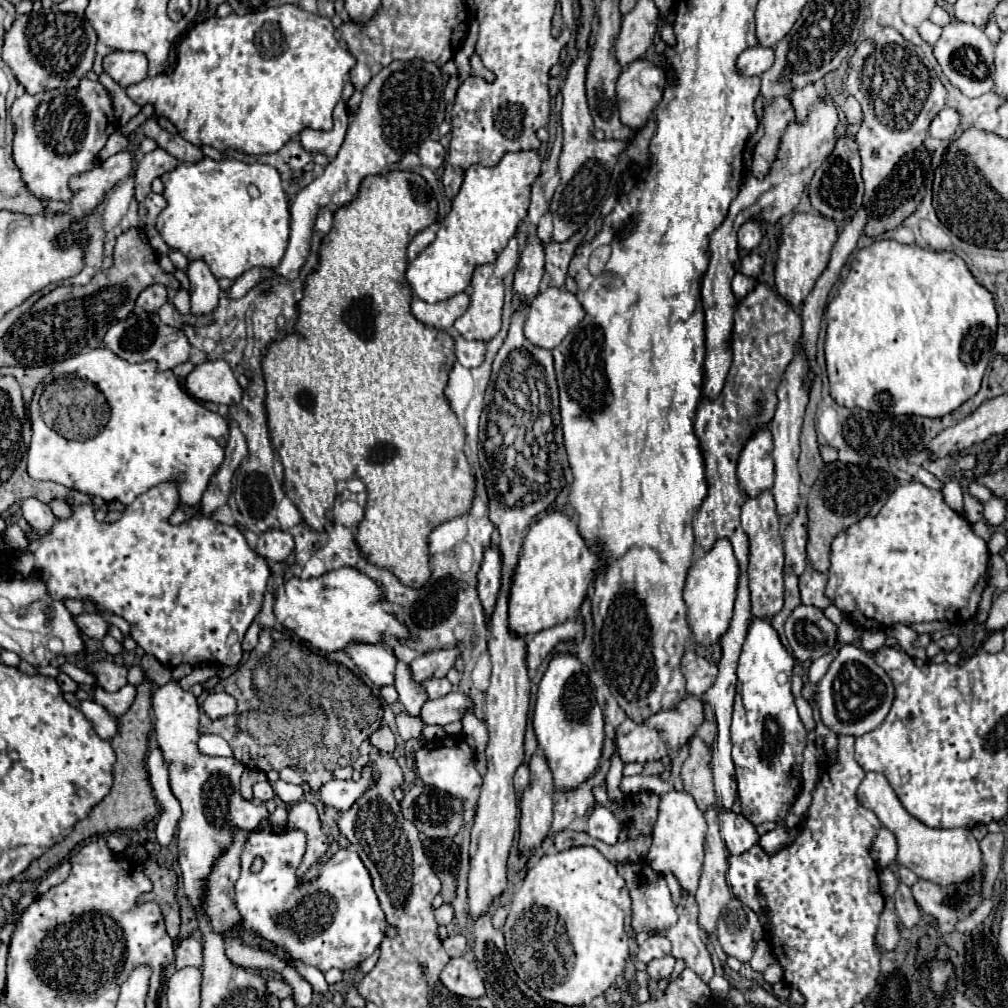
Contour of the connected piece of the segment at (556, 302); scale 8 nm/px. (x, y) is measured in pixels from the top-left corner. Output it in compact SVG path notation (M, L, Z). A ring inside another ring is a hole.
M547 288L531 302L523 334L533 346L553 350L583 320L583 316L583 308L575 294Z

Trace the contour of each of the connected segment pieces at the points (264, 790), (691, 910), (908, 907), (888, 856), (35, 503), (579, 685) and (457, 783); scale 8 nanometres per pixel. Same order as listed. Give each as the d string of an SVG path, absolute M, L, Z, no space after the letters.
M257 782L253 786L253 796L259 798L261 802L267 802L267 800L271 800L275 796L275 792L271 790L271 784L269 782Z
M683 894L683 906L677 906L677 914L679 922L665 932L665 936L673 944L671 954L685 960L687 968L691 968L705 984L709 984L709 980L713 978L713 964L705 942L701 942L695 898Z
M899 884L897 892L895 892L895 902L897 902L897 916L899 916L899 922L907 928L915 926L921 918L921 912L919 912L919 906L911 894L911 888L905 886L905 884Z
M881 828L875 842L873 842L873 846L871 846L873 860L879 864L879 868L885 868L895 860L895 854L897 854L895 836L887 828Z
M25 498L25 500L21 502L21 512L23 512L23 518L25 518L37 532L47 532L47 530L51 530L53 522L55 522L55 516L53 516L49 504L39 502L37 498Z
M555 654L549 662L547 672L541 678L539 692L537 692L537 704L533 712L533 728L537 734L539 748L543 750L543 756L549 762L549 768L553 772L555 788L577 788L583 784L589 776L595 774L599 760L601 760L601 748L605 740L603 732L603 712L595 698L595 686L589 678L589 668L573 654Z
M445 736L441 740L433 740L431 744L427 742L423 748L419 748L413 754L413 760L415 760L415 772L423 784L433 786L439 792L451 794L453 798L459 798L467 812L477 808L477 798L481 792L481 774L475 768L473 752L467 746L465 738Z

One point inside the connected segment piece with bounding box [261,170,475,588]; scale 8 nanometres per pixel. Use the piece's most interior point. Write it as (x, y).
(356, 389)

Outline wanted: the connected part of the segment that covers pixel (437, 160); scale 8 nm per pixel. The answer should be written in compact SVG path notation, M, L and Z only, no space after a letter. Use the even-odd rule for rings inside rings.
M435 140L423 142L423 146L419 146L419 150L417 150L417 156L419 156L421 164L431 168L431 170L437 170L445 162L445 150Z

